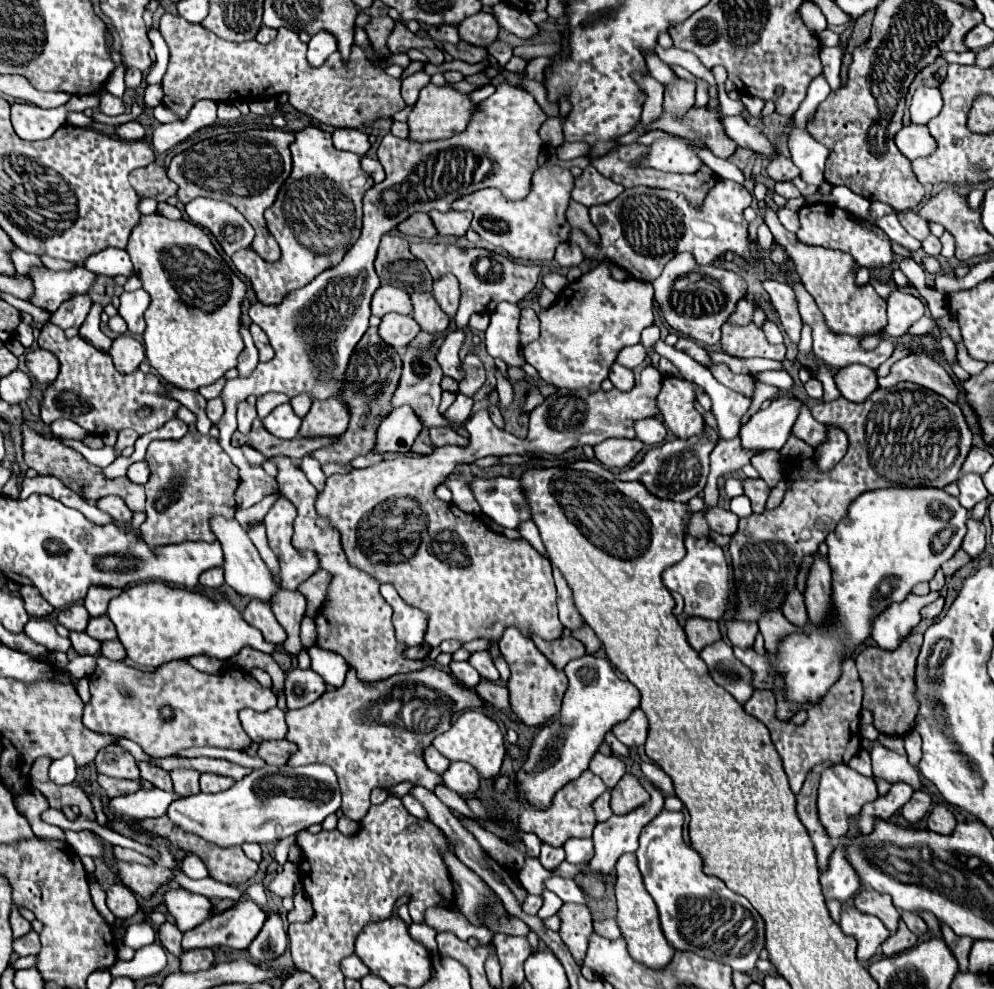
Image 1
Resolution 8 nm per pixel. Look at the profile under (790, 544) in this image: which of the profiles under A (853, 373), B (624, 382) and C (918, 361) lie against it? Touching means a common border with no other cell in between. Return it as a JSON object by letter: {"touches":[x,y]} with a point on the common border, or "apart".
{"A":{"touches":[859,402]},"B":"apart","C":{"touches":[921,387]}}

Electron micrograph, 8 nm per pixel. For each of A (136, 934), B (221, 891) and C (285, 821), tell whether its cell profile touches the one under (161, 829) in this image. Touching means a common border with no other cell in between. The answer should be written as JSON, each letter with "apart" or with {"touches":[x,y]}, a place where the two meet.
{"A":"apart","B":{"touches":[223,882]},"C":{"touches":[199,835]}}

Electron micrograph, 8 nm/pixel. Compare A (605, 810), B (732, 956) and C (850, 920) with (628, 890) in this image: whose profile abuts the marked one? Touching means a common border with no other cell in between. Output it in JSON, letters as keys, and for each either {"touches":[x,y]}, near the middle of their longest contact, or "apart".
{"A":"apart","B":{"touches":[654,902]},"C":"apart"}

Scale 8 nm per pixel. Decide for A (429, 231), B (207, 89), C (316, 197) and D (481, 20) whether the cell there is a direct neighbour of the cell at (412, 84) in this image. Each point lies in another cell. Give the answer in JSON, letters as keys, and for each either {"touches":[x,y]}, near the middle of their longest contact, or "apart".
{"A":"apart","B":{"touches":[401,94]},"C":"apart","D":"apart"}

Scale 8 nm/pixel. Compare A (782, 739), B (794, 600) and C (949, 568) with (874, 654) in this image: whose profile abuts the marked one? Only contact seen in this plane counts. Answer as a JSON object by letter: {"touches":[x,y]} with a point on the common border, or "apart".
{"A":{"touches":[860,682]},"B":"apart","C":"apart"}

